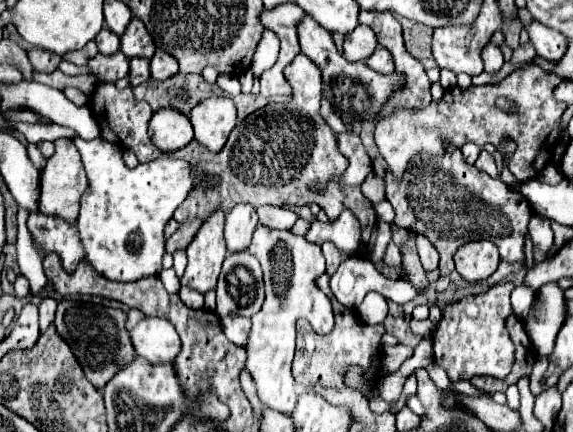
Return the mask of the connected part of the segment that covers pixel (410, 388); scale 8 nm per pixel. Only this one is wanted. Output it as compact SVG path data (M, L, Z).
M408 376L408 378L406 378L406 384L404 384L404 392L402 392L400 400L398 400L398 402L396 402L396 406L394 406L394 412L398 412L398 410L404 406L406 398L408 398L410 394L416 394L416 376Z

